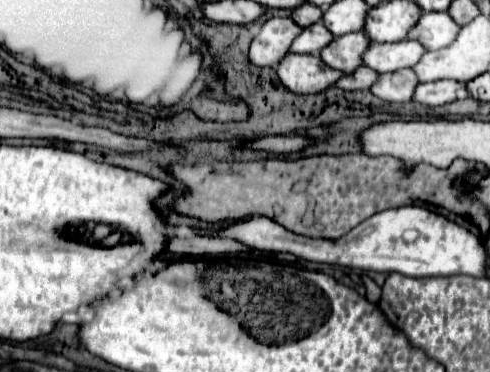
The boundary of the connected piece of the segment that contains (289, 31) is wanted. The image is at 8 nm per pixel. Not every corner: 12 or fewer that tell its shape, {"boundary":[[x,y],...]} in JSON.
{"boundary":[[289,17],[265,21],[249,61],[275,67],[301,27]]}

